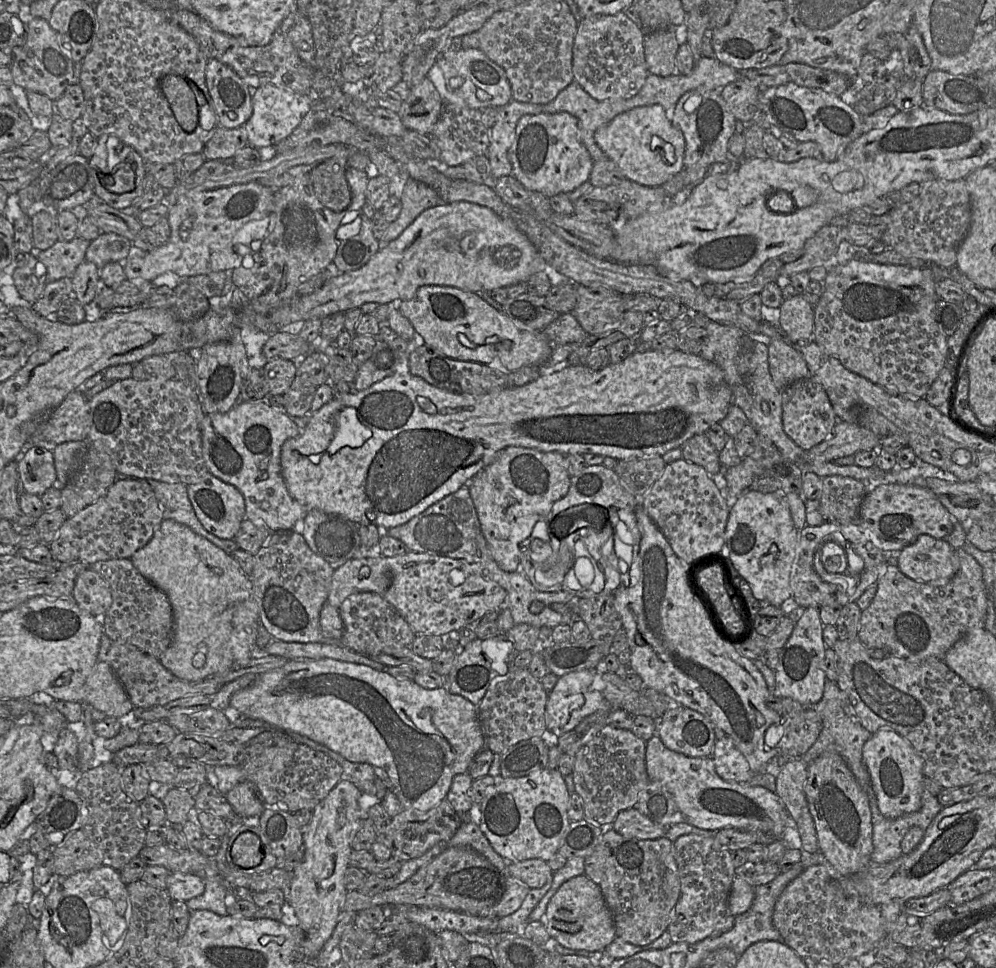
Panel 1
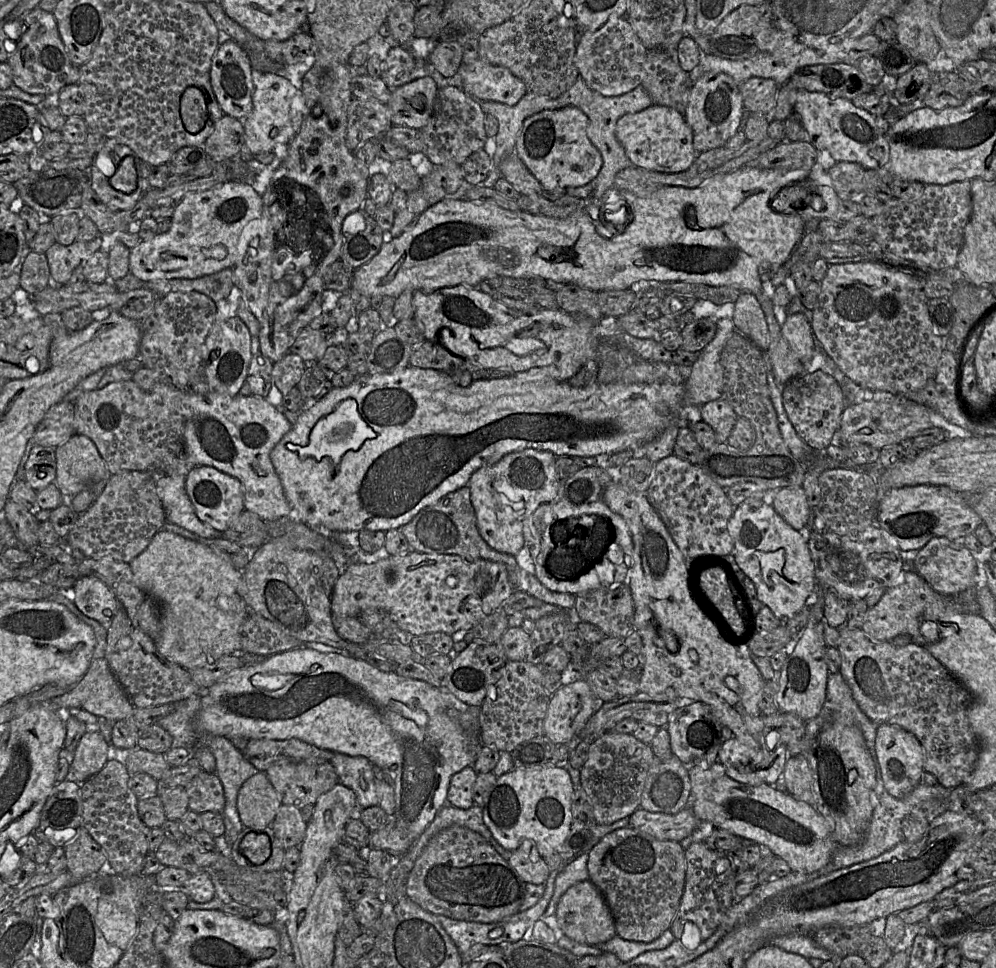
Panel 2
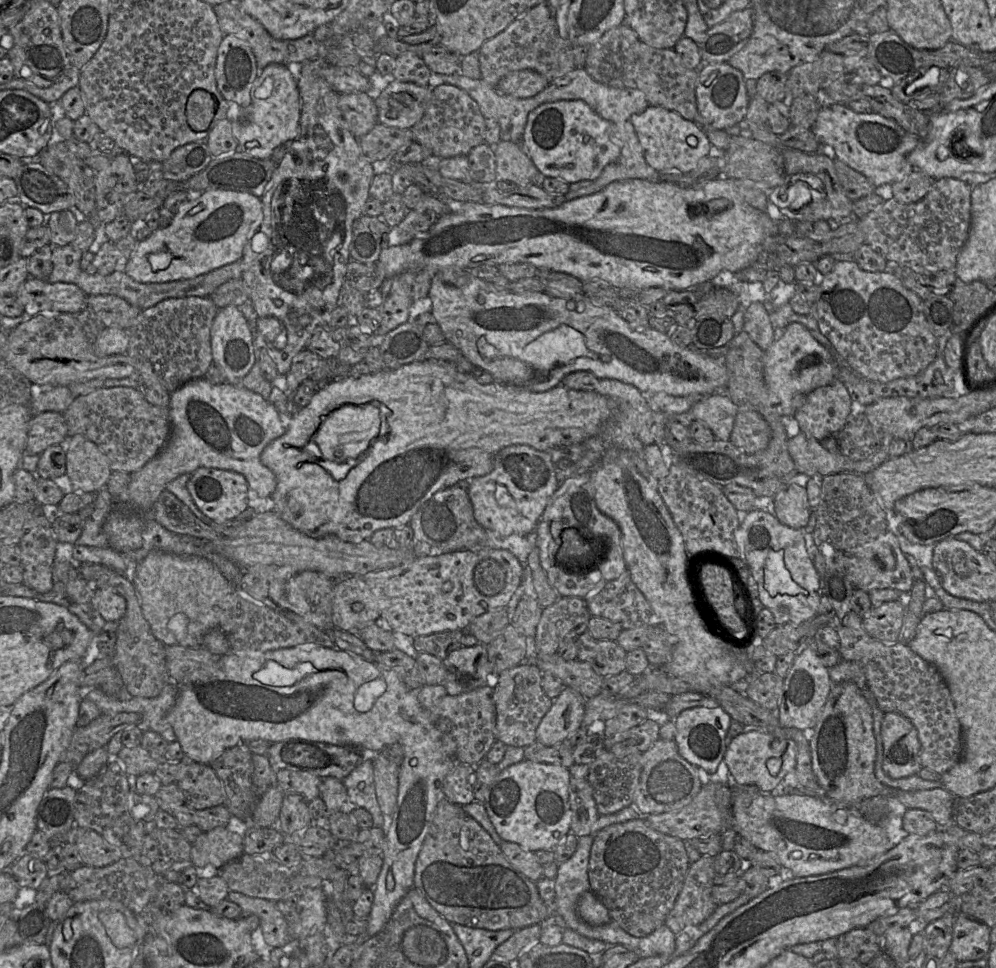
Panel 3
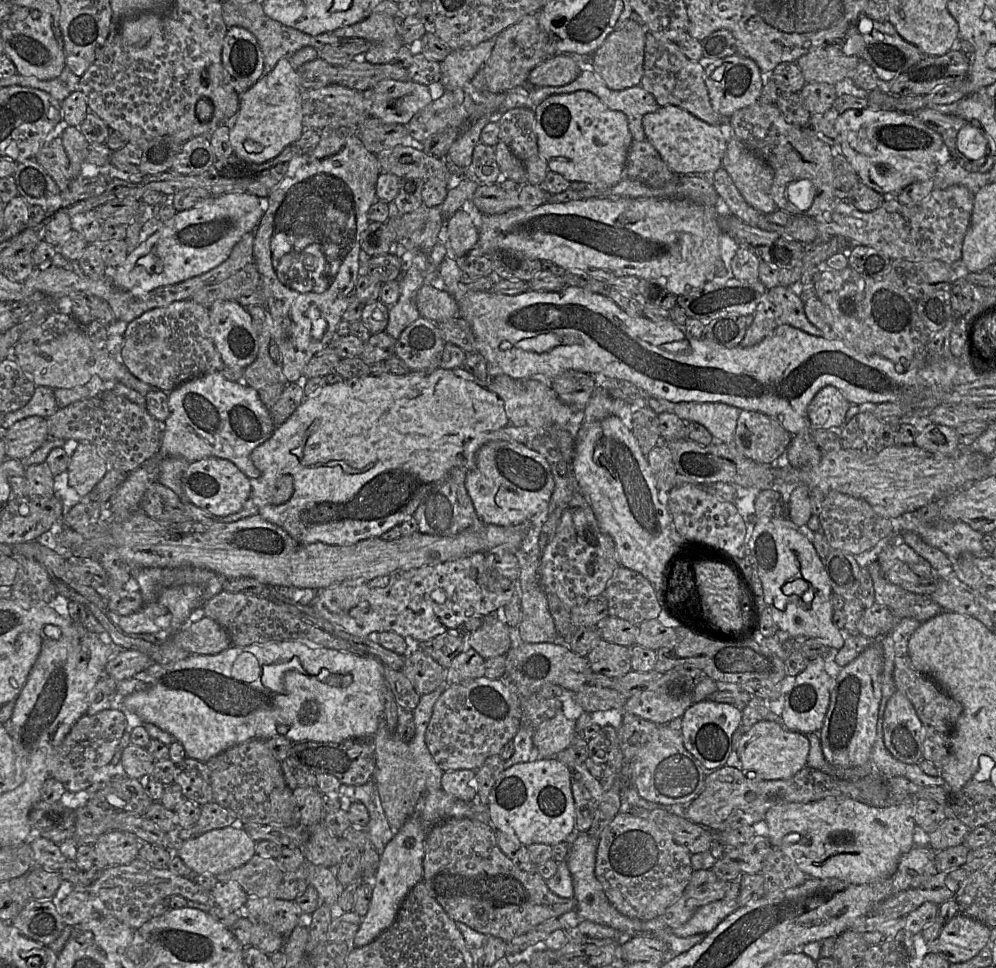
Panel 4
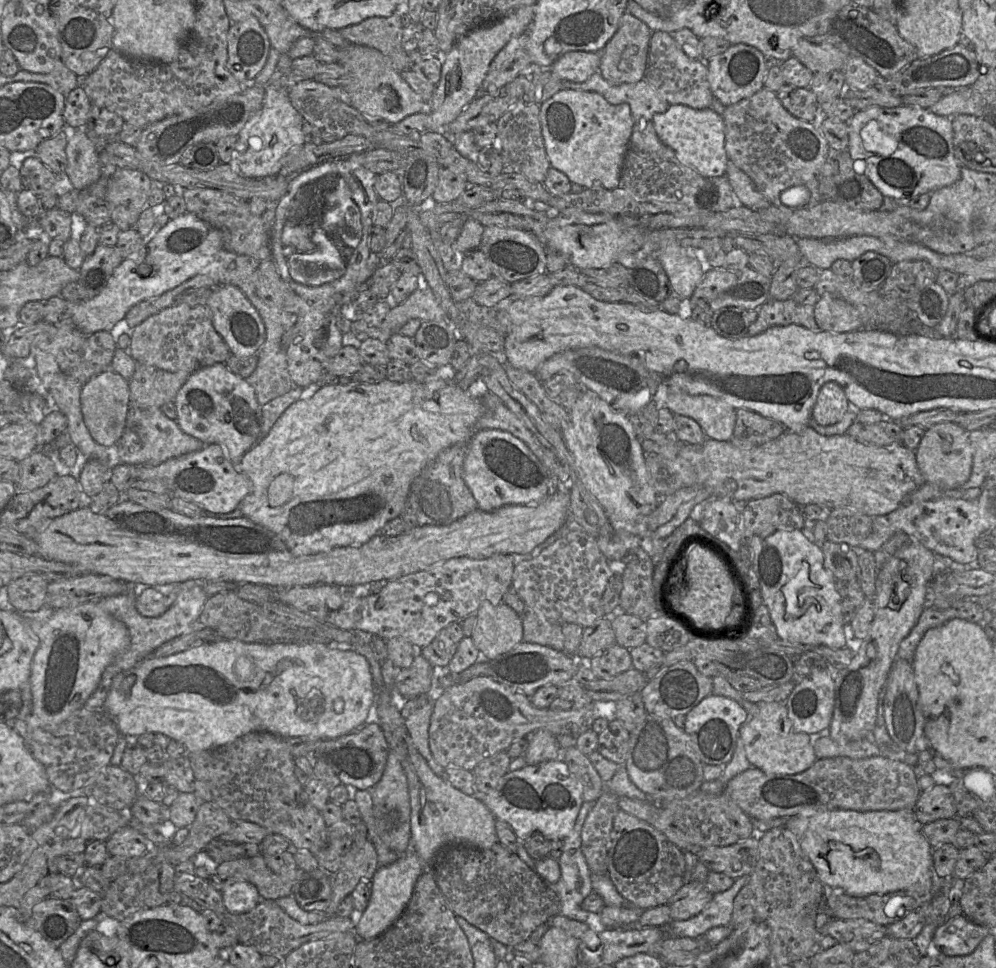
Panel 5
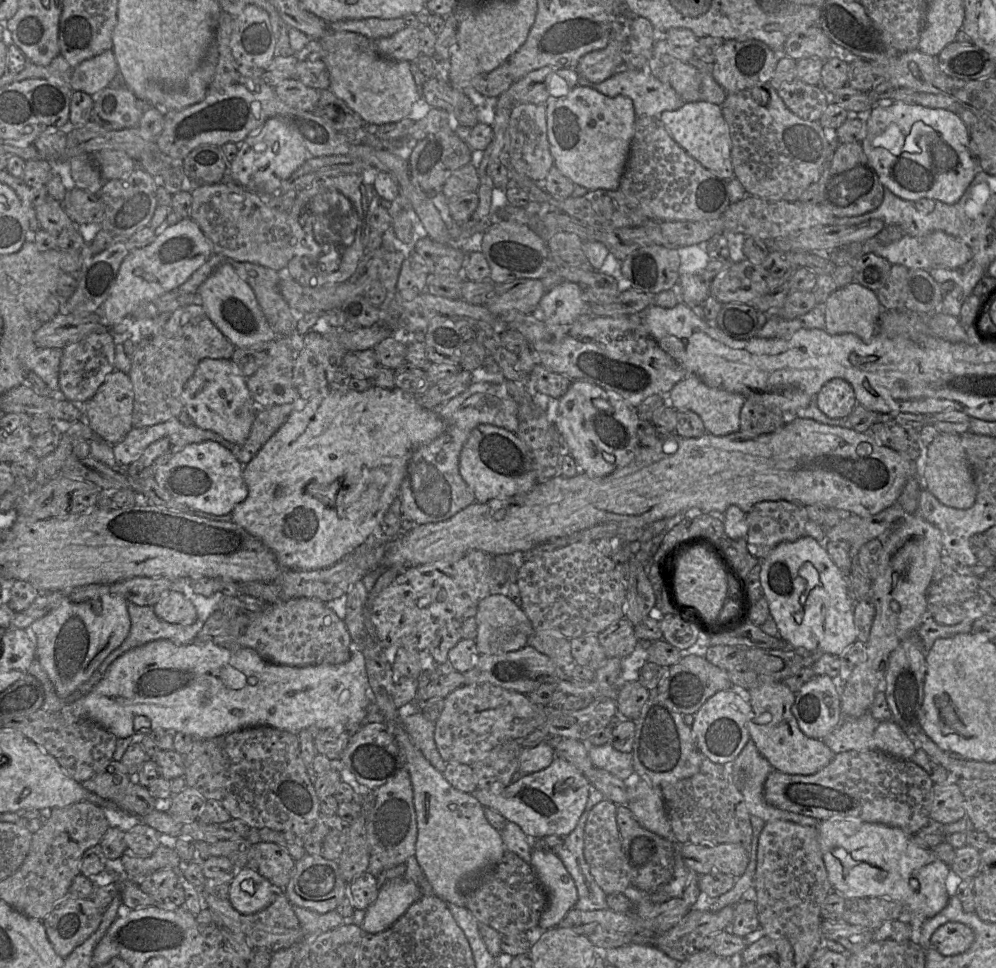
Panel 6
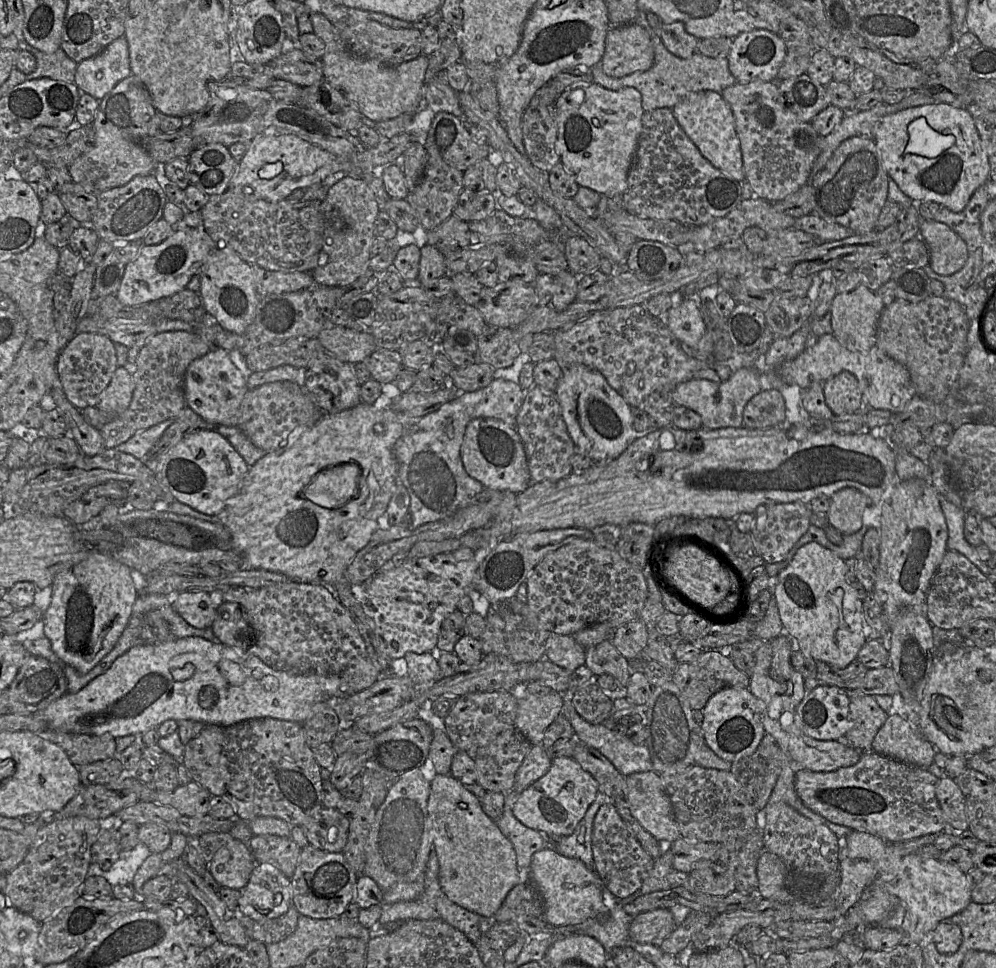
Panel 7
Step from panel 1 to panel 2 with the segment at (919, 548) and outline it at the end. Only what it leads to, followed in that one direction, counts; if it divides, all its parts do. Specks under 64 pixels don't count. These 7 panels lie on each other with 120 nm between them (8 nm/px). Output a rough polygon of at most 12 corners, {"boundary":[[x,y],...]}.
{"boundary":[[934,537],[912,569],[935,591],[975,585],[977,562],[961,542]]}

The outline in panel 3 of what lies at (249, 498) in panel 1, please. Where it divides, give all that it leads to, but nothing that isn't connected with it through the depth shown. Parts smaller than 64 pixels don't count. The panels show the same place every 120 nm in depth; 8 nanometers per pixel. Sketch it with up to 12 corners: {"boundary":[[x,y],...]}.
{"boundary":[[202,377],[170,393],[163,449],[130,474],[126,503],[152,509],[199,467],[238,472],[259,497],[287,421],[240,383]]}

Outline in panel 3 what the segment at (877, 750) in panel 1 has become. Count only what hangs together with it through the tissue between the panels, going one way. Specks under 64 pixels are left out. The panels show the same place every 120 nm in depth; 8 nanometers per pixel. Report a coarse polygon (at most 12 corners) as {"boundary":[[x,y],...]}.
{"boundary":[[898,712],[881,722],[884,772],[918,774],[921,743]]}

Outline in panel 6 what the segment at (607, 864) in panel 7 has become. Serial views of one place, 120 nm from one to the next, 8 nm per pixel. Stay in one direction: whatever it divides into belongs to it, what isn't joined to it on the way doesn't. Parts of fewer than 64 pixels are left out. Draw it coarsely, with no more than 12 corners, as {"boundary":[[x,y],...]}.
{"boundary":[[604,799],[590,811],[584,857],[608,894],[631,881],[622,864],[617,807]]}

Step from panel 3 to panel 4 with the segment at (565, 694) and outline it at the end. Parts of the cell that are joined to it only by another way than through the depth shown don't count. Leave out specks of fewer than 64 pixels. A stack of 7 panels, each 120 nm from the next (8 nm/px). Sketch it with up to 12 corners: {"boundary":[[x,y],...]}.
{"boundary":[[562,710],[535,729],[534,757],[555,758],[575,736]]}

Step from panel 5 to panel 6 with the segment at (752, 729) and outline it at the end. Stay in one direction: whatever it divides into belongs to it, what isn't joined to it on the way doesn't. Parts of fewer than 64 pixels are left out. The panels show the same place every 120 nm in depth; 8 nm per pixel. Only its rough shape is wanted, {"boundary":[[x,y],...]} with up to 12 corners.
{"boundary":[[783,682],[750,690],[750,739],[774,770],[810,775],[835,754],[805,735]]}

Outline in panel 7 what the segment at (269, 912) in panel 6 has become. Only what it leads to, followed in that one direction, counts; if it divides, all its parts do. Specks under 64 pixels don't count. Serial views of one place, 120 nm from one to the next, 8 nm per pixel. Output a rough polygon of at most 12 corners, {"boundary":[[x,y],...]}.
{"boundary":[[291,905],[280,917],[255,921],[252,939],[265,945],[295,931],[299,915]]}

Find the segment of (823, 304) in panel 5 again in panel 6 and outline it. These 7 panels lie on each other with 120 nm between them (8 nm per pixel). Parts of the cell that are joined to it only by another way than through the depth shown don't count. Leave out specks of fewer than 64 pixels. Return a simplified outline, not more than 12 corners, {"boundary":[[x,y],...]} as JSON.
{"boundary":[[845,285],[825,302],[825,331],[869,342],[882,311],[874,291]]}

